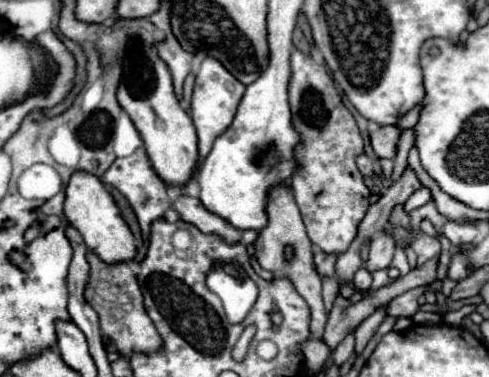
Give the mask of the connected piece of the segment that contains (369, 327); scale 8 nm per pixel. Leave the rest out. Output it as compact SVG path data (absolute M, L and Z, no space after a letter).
M381 306L381 308L377 308L369 318L365 318L359 326L357 326L357 330L355 330L355 352L357 354L361 354L363 352L363 348L365 348L365 344L371 340L371 336L375 334L375 330L379 328L379 324L385 320L385 316L387 316L387 310Z

